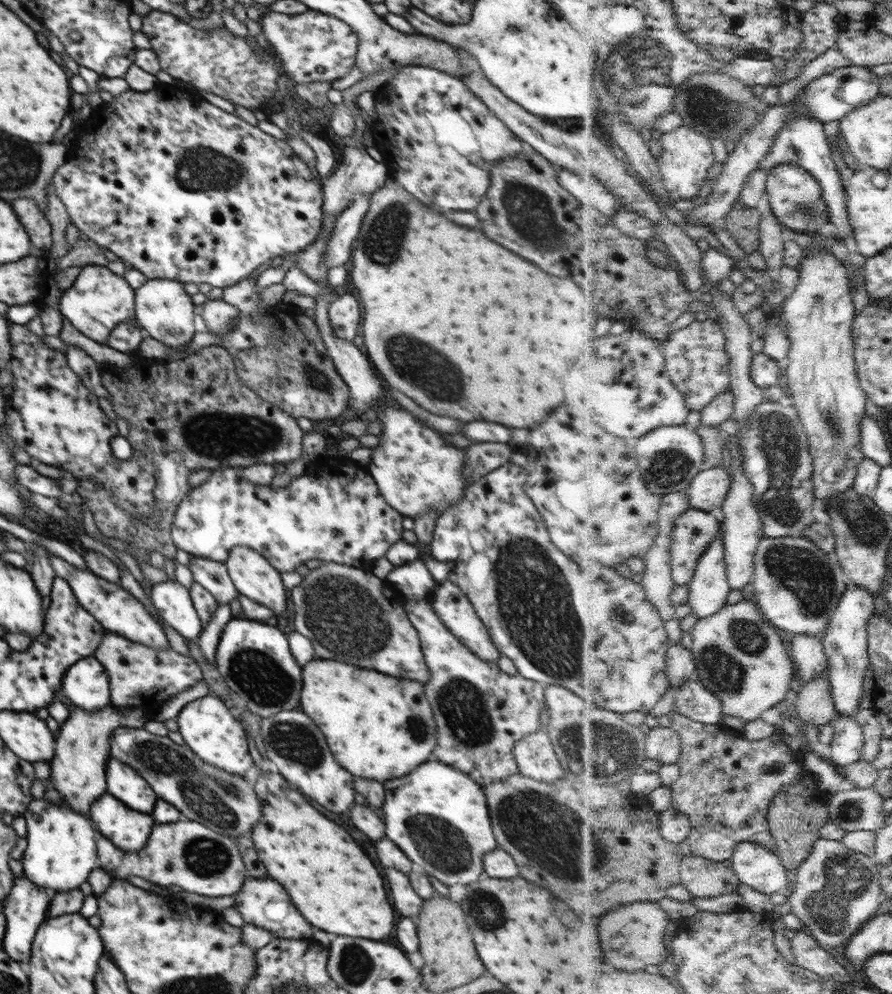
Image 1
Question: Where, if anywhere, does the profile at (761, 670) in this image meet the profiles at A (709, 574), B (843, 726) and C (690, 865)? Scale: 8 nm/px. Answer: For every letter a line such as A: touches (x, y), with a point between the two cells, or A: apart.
A: touches (714, 614)
B: apart
C: apart

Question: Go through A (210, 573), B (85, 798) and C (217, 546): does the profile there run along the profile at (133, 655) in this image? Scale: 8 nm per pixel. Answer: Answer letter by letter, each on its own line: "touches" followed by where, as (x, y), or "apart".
A: apart
B: touches (131, 708)
C: apart

